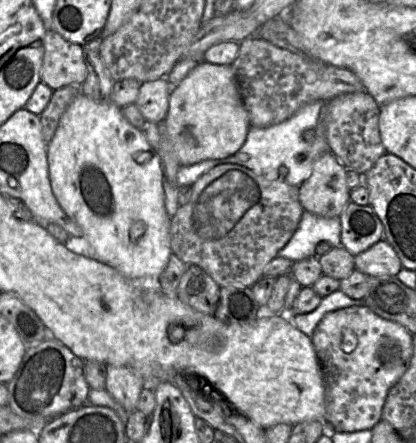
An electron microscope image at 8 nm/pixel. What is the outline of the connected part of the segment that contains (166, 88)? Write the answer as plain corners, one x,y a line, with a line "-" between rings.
166,77
141,84
136,106
146,121
162,123
169,109
172,86

